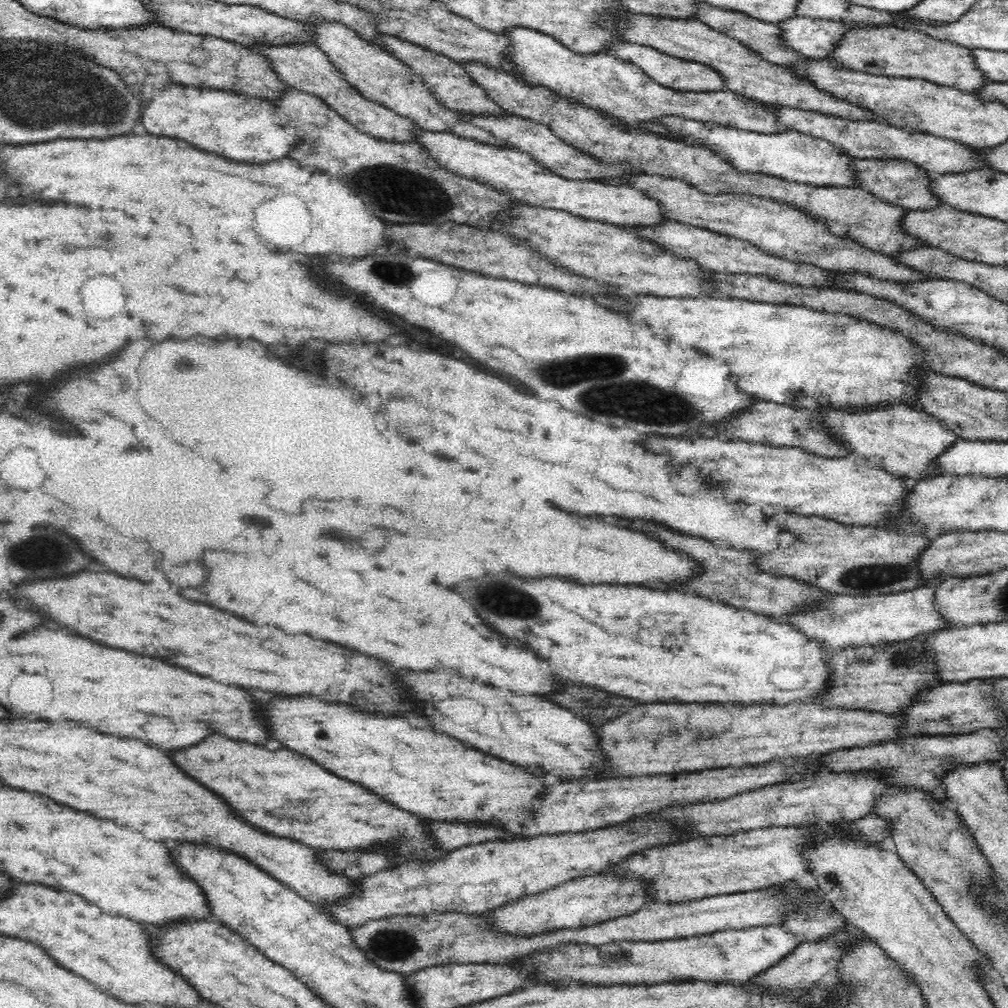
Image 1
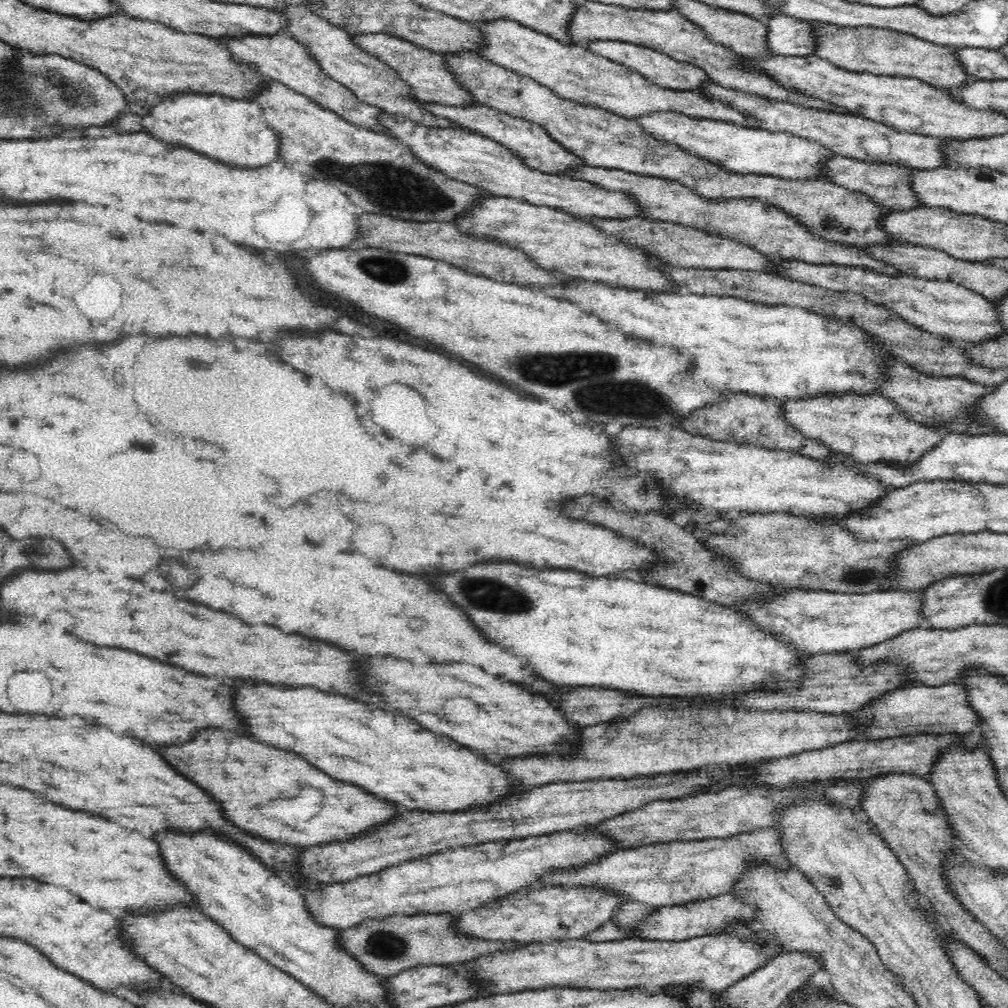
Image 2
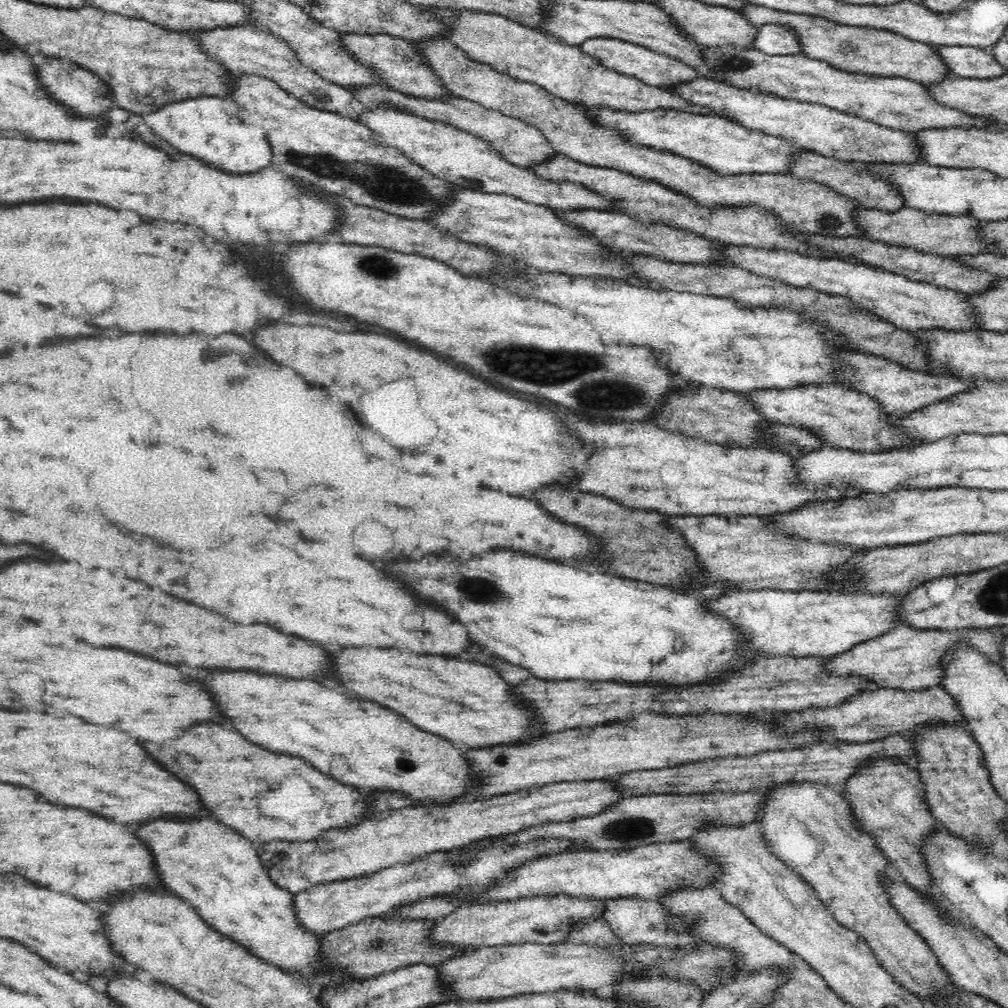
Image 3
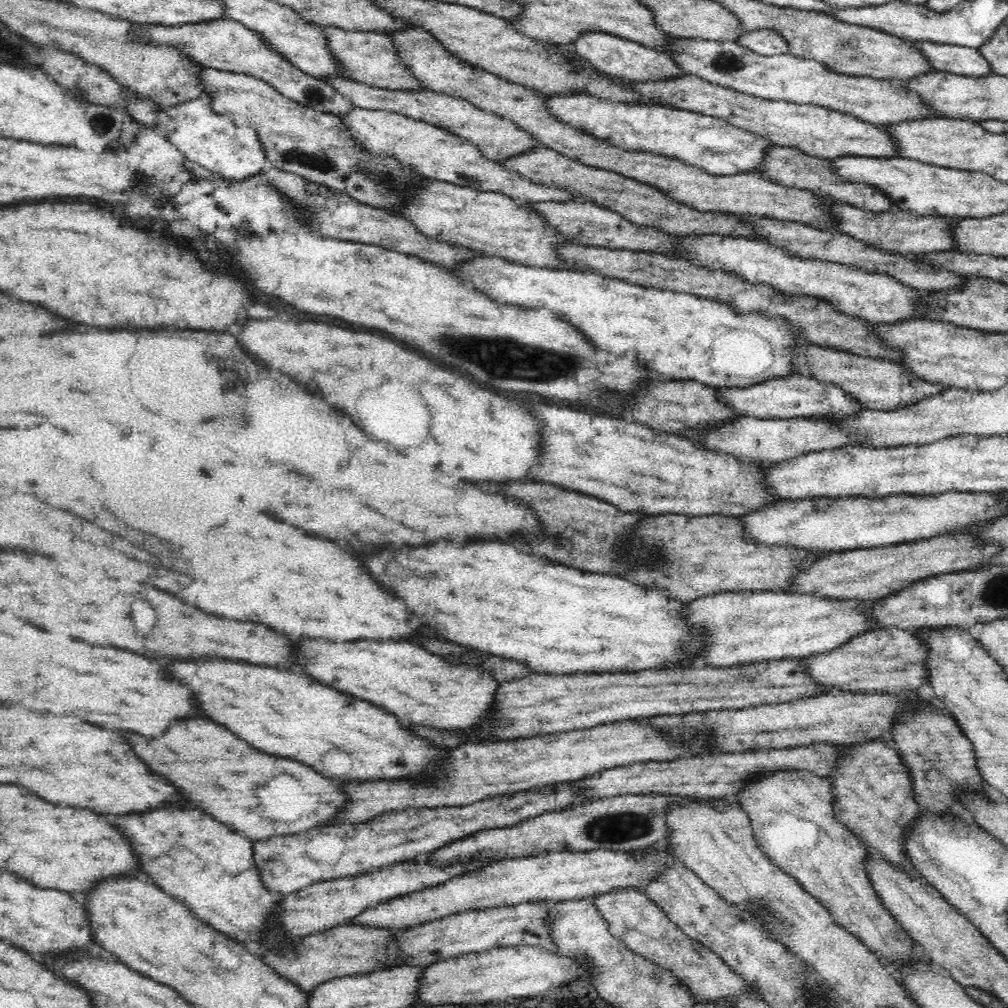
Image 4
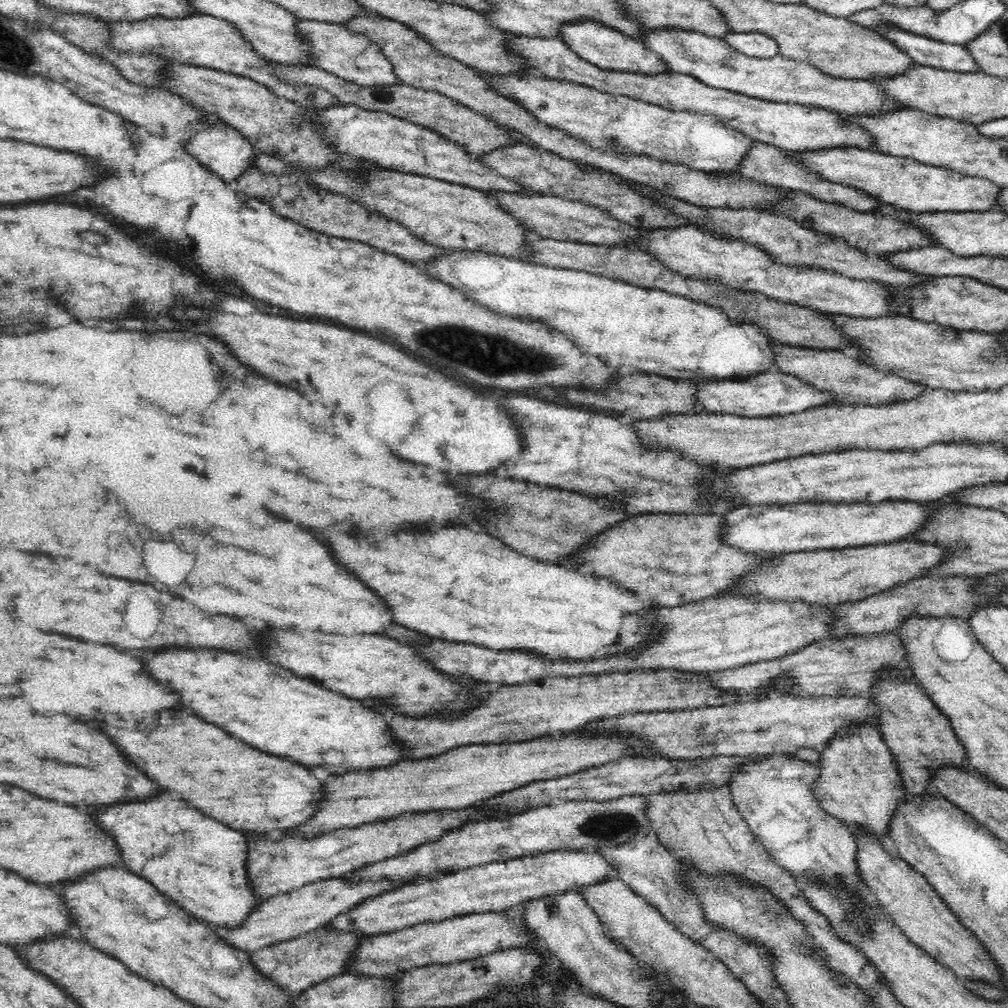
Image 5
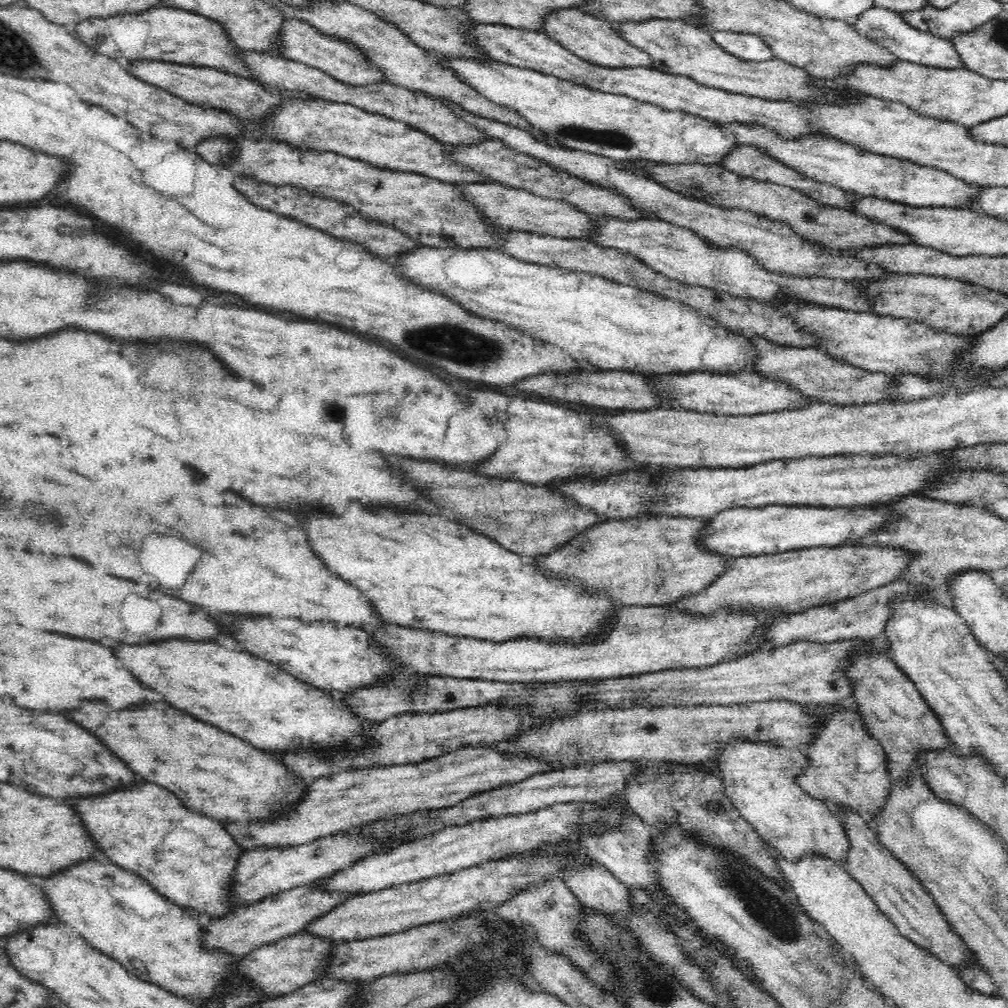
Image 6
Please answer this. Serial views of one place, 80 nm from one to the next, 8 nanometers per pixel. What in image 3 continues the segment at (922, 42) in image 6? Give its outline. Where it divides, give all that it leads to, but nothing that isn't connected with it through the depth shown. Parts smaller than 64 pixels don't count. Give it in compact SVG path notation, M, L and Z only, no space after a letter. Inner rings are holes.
M936 45L935 50L943 57L951 72L964 78L990 79L1007 74L988 50L973 46Z

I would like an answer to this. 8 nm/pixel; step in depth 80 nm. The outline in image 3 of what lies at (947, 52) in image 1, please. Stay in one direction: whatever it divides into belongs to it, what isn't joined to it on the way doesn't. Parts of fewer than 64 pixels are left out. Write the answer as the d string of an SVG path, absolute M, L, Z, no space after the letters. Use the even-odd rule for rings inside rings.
M753 2L748 4L746 9L738 10L738 12L757 27L772 23L790 27L798 35L799 45L802 47L800 54L808 58L826 61L830 66L836 67L836 69L841 71L876 75L877 77L904 77L905 79L918 81L925 86L936 85L936 82L941 82L944 77L948 77L952 73L950 67L943 61L942 55L935 50L935 46L925 42L913 41L889 30L837 25L836 22L827 21L821 17L811 17L808 14L784 13L783 11L768 9L766 6L754 4Z

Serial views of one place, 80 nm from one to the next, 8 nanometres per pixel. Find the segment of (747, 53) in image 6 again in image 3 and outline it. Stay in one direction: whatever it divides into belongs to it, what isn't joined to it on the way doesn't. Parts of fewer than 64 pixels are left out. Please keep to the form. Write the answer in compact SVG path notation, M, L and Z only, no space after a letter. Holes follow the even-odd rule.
M765 24L759 27L754 40L754 48L764 54L788 55L800 53L798 35L783 24Z

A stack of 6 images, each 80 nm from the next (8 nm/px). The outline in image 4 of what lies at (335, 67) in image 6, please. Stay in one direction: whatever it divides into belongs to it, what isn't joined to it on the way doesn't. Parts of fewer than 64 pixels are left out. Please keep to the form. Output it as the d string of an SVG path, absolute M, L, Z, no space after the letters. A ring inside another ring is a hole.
M316 25L316 27L324 33L328 50L331 50L346 78L360 84L390 90L424 89L424 85L420 85L420 82L412 77L407 66L396 58L395 46L392 46L392 40L388 35L376 31L344 30L336 26Z

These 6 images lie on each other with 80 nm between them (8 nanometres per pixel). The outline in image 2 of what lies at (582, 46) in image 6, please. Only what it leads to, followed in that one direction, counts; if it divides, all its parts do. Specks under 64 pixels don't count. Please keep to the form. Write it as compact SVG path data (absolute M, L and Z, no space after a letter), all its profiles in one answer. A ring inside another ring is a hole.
M602 39L587 42L586 48L595 55L612 59L612 61L630 67L630 69L635 70L636 73L644 75L648 80L665 89L677 91L695 90L696 86L704 85L704 82L712 81L709 80L708 74L706 74L704 69L700 69L700 67L696 67L696 65L692 65L692 63L674 60L672 57L662 54L660 51L655 51L645 46L624 41Z

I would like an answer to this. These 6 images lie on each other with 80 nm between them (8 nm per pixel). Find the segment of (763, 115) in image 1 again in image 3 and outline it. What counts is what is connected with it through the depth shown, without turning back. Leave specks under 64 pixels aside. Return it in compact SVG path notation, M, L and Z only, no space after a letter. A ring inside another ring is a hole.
M421 5L418 8L421 12L426 10L428 14L438 16L446 26L450 27L446 30L444 39L463 50L471 59L487 63L497 71L511 75L513 79L535 83L567 102L578 101L582 105L596 106L598 109L616 109L628 113L676 109L683 110L685 113L726 116L722 112L712 111L710 107L699 107L688 103L687 99L675 95L670 90L650 86L640 79L620 74L619 71L608 70L603 63L584 53L579 45L558 41L540 33L539 30L508 18L464 9L454 12L452 9L426 9Z

